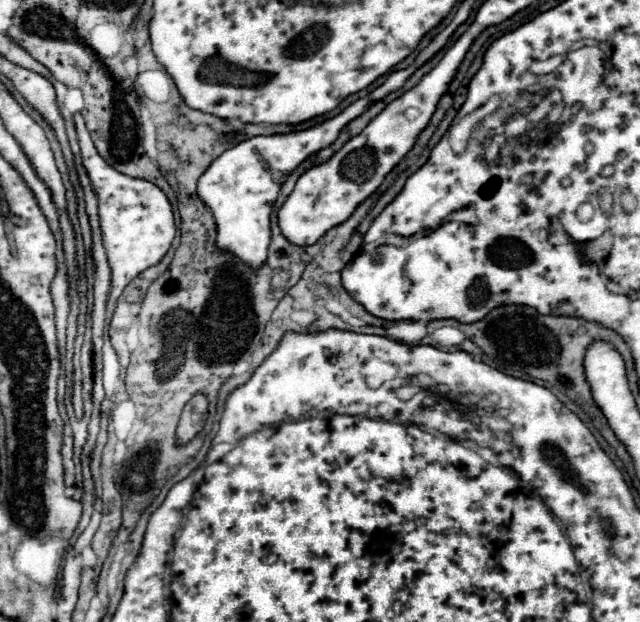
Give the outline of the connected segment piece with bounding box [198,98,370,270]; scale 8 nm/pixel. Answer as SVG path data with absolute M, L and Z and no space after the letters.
M360 98L336 118L330 118L314 128L282 136L254 136L220 154L198 180L198 196L216 220L216 250L228 250L246 266L258 270L266 262L266 252L270 246L270 214L286 176L308 156L330 146L338 138L340 130L358 118L368 106L370 102Z

